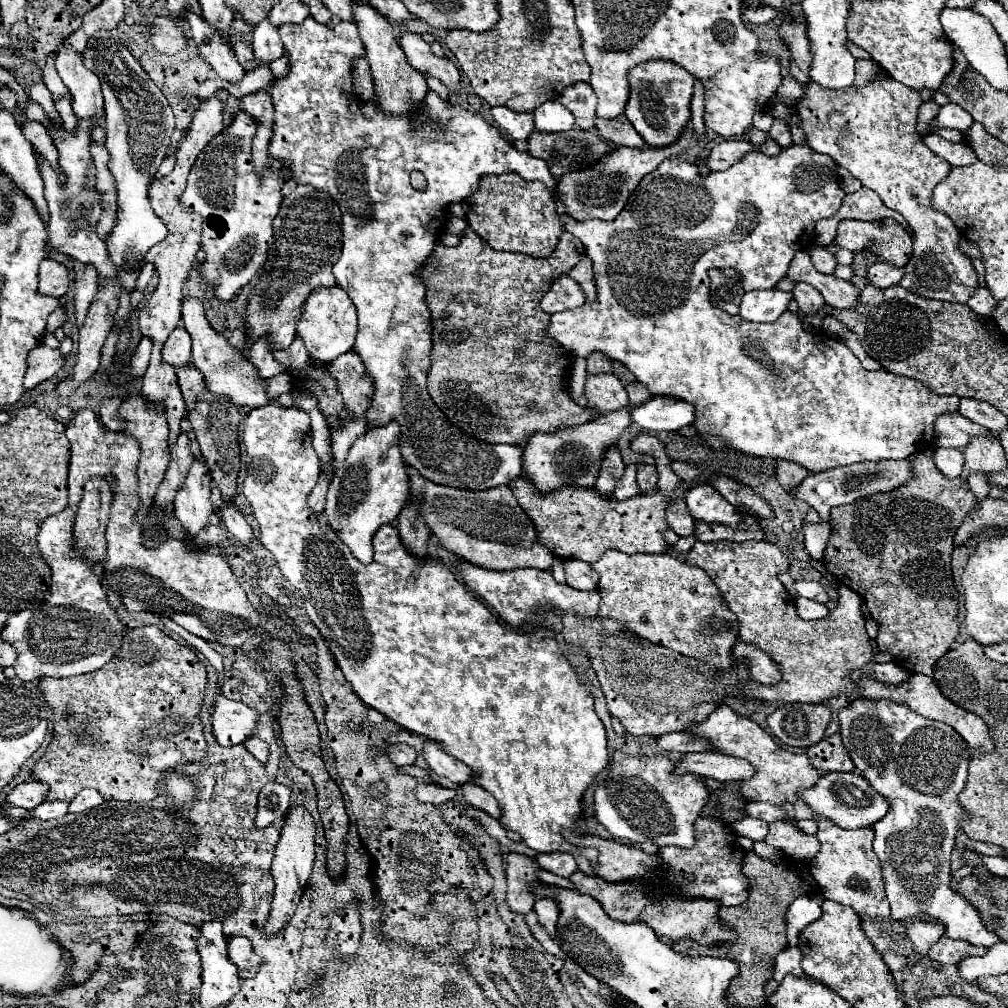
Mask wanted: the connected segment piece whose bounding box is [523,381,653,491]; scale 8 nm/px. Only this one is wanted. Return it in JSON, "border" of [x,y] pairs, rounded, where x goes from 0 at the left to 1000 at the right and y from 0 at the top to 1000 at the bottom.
{"border":[[[626,380],[620,384],[624,392],[624,402],[606,408],[592,418],[584,418],[572,424],[561,424],[559,428],[555,426],[549,432],[543,430],[533,430],[525,436],[523,443],[519,445],[521,457],[519,457],[519,473],[523,473],[535,487],[547,487],[553,483],[588,483],[590,475],[594,473],[596,465],[596,455],[598,449],[604,441],[610,441],[614,432],[624,424],[626,420],[626,404],[632,404],[634,400],[640,400],[648,392],[638,380]]]}

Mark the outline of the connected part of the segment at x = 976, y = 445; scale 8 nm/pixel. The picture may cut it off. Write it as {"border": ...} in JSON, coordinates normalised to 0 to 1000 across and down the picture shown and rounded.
{"border":[[[973,432],[971,436],[963,436],[959,445],[955,445],[955,451],[957,451],[957,463],[953,469],[955,475],[967,467],[973,467],[977,471],[985,471],[985,469],[991,469],[999,463],[997,447],[995,447],[989,434],[975,436],[975,432]]]}

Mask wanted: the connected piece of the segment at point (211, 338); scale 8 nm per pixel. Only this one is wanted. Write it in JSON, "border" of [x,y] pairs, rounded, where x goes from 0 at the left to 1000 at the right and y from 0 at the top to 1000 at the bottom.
{"border":[[[182,295],[180,318],[182,318],[182,324],[188,328],[188,332],[191,336],[191,354],[189,354],[191,362],[203,372],[203,380],[205,380],[205,386],[209,390],[223,392],[233,402],[245,402],[249,406],[271,400],[271,396],[267,396],[263,392],[265,378],[257,376],[253,372],[253,364],[245,358],[245,354],[241,350],[237,350],[235,346],[231,346],[227,342],[227,338],[207,322],[207,318],[203,314],[203,309],[201,309],[201,301],[197,297]]]}

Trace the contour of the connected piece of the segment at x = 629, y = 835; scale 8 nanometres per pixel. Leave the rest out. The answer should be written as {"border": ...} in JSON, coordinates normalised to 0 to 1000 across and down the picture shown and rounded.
{"border":[[[610,745],[604,767],[600,773],[592,777],[588,797],[590,797],[590,813],[604,824],[610,832],[622,832],[626,836],[642,836],[648,834],[652,840],[672,838],[674,840],[674,818],[688,818],[693,811],[695,803],[703,793],[703,785],[699,781],[699,773],[680,767],[670,767],[670,755],[662,749],[622,749],[618,745]]]}

